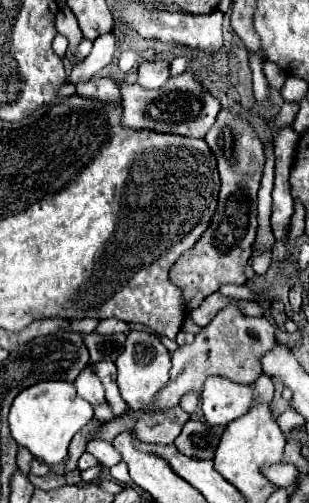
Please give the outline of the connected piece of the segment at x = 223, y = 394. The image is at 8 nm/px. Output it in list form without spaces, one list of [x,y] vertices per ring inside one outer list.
[[[261,375],[253,385],[239,385],[225,377],[209,377],[201,393],[201,407],[209,425],[227,425],[245,415],[257,399],[271,403],[273,391],[273,383],[267,375]]]

